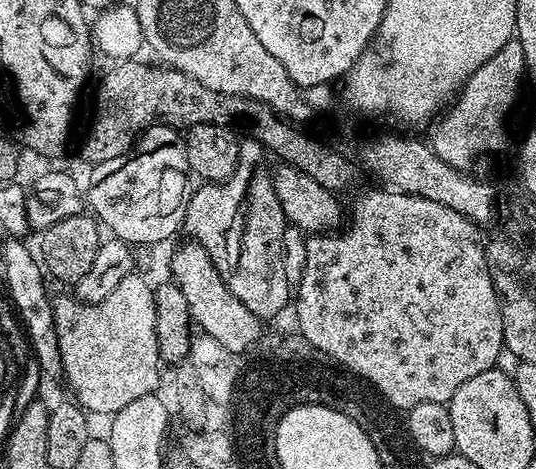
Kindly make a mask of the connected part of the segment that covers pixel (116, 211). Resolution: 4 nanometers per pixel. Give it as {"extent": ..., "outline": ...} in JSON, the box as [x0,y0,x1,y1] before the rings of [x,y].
{"extent":[84,127,192,245],"outline":[[[148,127],[141,139],[125,151],[120,157],[112,157],[112,161],[104,161],[93,168],[90,175],[90,188],[84,191],[85,202],[89,210],[96,216],[103,228],[110,230],[113,238],[121,239],[123,243],[141,245],[173,240],[175,234],[183,230],[186,206],[192,194],[192,172],[188,165],[186,140],[177,127]]]}

